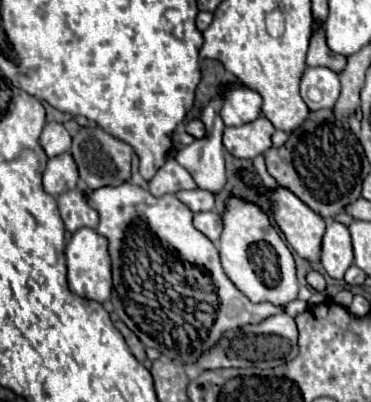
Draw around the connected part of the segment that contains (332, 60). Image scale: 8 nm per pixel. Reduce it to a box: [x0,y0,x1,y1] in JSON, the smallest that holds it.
[306,28,346,74]

